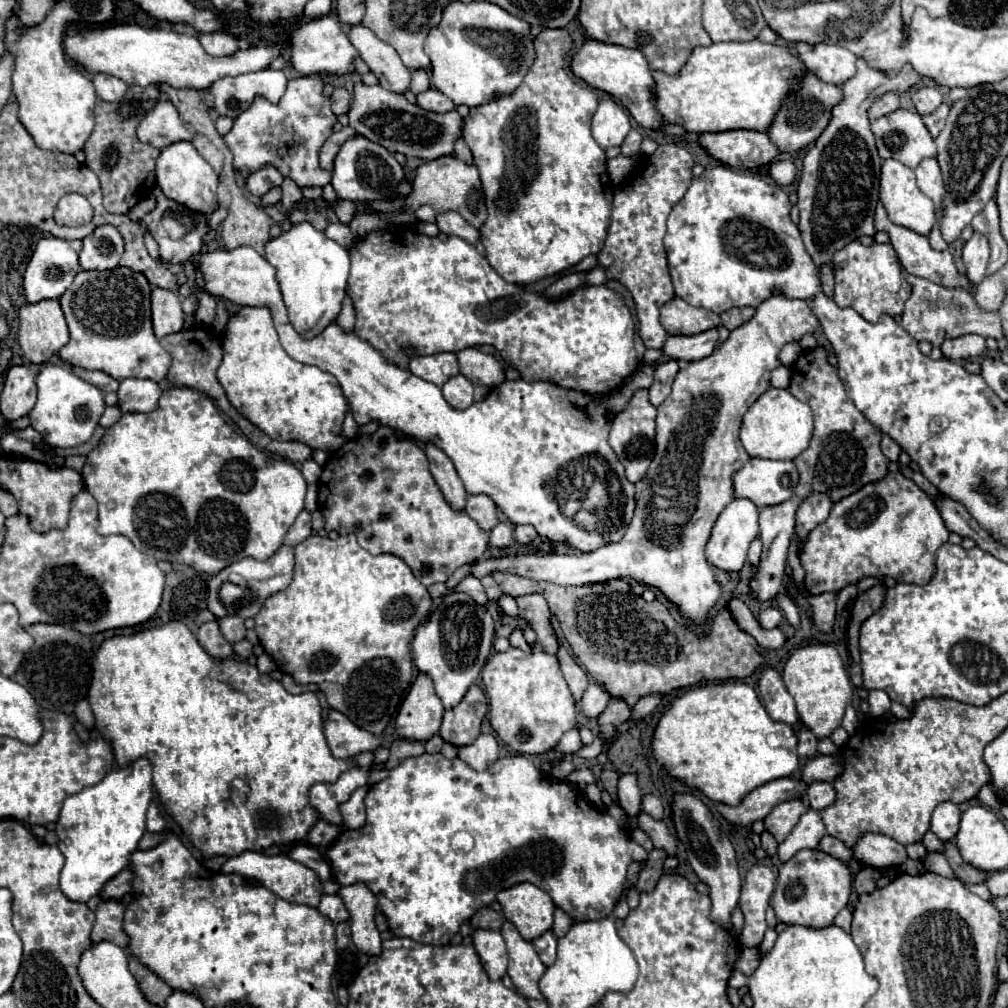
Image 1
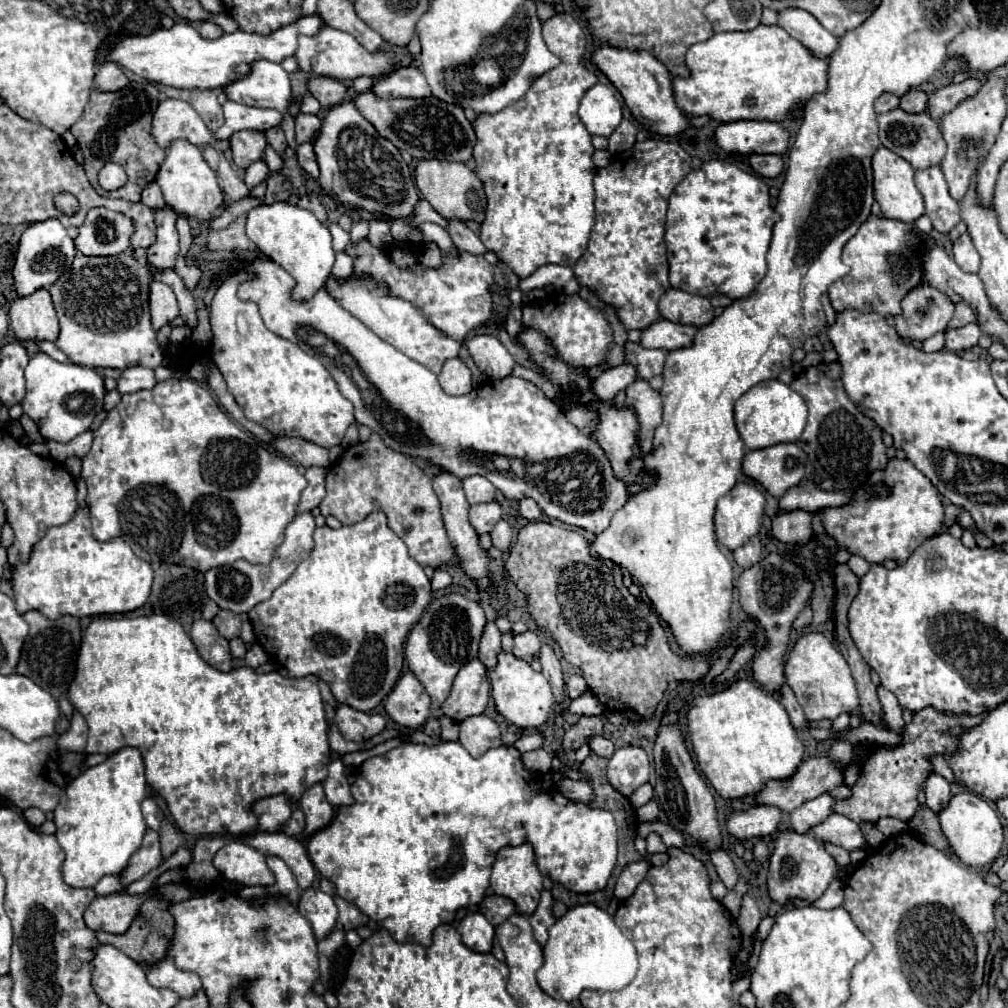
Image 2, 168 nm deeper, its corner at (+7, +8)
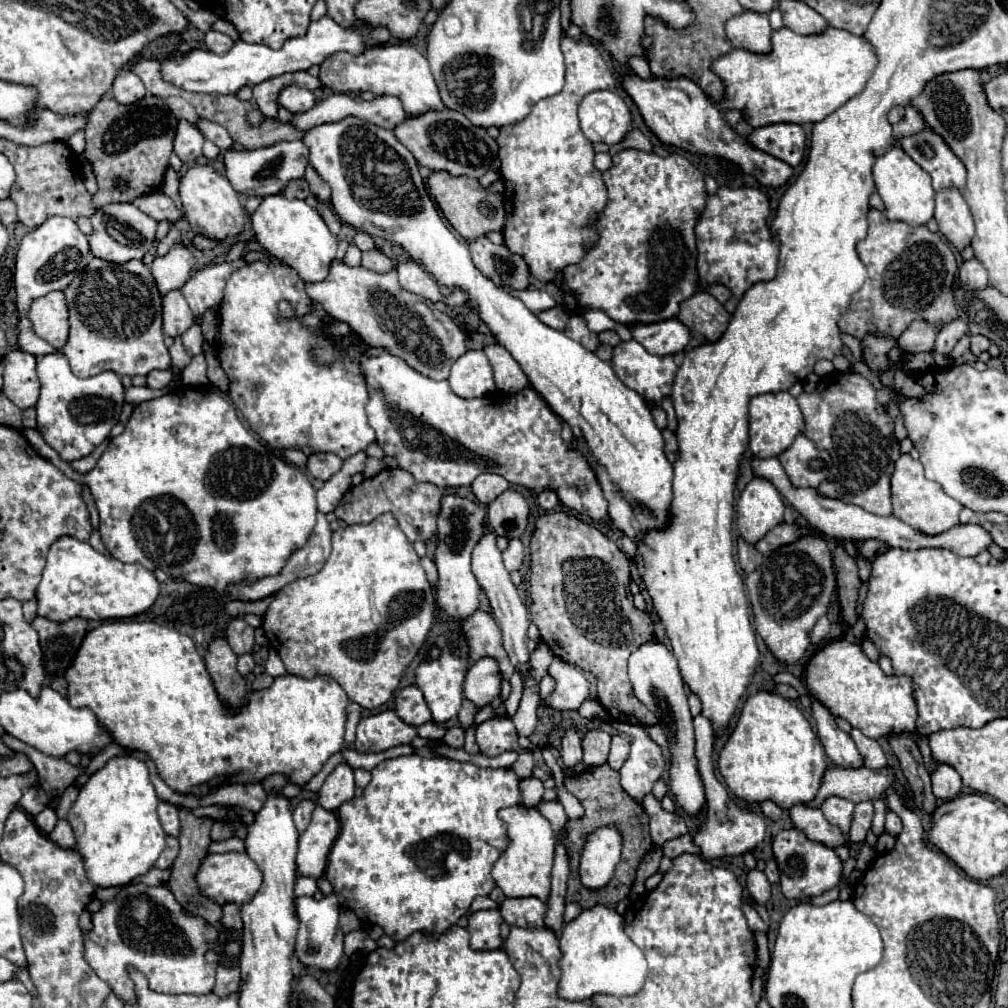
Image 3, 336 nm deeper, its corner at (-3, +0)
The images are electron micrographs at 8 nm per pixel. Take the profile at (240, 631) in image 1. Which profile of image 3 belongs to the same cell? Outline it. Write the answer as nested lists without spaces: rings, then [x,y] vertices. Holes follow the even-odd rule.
[[[235,618],[227,630],[225,630],[225,638],[231,646],[231,650],[239,656],[239,654],[247,654],[247,652],[253,652],[253,644],[255,644],[255,638],[253,638],[253,628],[241,620],[241,618]]]

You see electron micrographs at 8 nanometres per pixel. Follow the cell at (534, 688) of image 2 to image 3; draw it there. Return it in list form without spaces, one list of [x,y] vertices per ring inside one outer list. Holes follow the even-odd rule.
[[[555,656],[549,674],[555,680],[555,692],[543,702],[555,710],[579,710],[579,706],[589,698],[589,680],[583,672]]]

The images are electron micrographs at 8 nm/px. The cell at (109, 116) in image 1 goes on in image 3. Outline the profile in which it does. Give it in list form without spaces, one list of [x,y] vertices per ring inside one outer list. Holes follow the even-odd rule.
[[[149,94],[129,106],[101,98],[89,116],[85,128],[87,146],[81,154],[91,164],[99,186],[93,196],[93,206],[103,208],[111,202],[131,202],[137,196],[157,192],[163,184],[163,174],[173,152],[175,130],[177,118],[163,98]],[[117,180],[125,182],[125,190],[119,190]]]

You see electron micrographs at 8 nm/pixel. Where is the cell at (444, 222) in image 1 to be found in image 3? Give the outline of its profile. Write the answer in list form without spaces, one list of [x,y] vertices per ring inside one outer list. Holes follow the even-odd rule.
[[[481,236],[469,244],[469,250],[475,266],[495,284],[513,290],[525,290],[529,286],[531,274],[527,262],[519,254],[511,254],[505,244],[493,244]]]

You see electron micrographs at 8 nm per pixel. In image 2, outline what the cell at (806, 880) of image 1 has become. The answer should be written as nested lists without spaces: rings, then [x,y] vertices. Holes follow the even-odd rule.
[[[789,830],[785,834],[779,834],[777,838],[779,840],[771,854],[771,866],[767,876],[769,898],[781,906],[785,906],[793,898],[815,902],[817,898],[823,896],[831,880],[837,876],[835,860],[825,852],[823,844],[817,842],[813,834],[795,834]]]

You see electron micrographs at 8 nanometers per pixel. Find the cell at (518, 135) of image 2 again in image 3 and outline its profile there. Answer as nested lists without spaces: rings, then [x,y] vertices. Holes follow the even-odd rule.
[[[563,38],[561,52],[565,56],[565,88],[559,94],[537,102],[523,122],[501,128],[497,138],[505,182],[505,246],[513,254],[523,256],[531,276],[541,282],[551,282],[555,272],[585,256],[581,244],[597,240],[597,234],[589,224],[607,202],[601,172],[593,166],[593,144],[579,128],[577,106],[585,94],[615,90],[617,84],[591,42]]]

